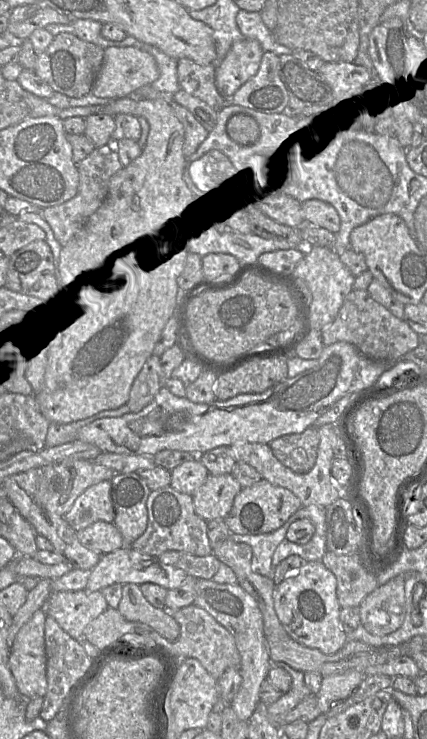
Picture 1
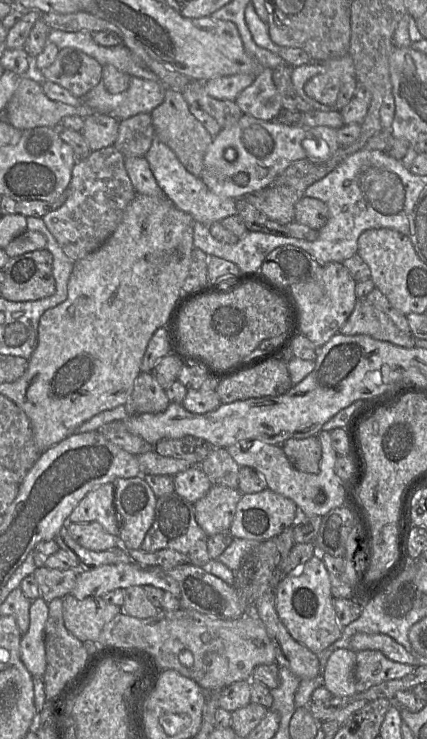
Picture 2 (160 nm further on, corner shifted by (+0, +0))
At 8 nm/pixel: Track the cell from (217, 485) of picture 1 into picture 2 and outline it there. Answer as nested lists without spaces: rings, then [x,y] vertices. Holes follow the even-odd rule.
[[[213,485],[203,498],[193,504],[196,521],[207,536],[229,532],[241,496],[242,494],[238,489]]]

